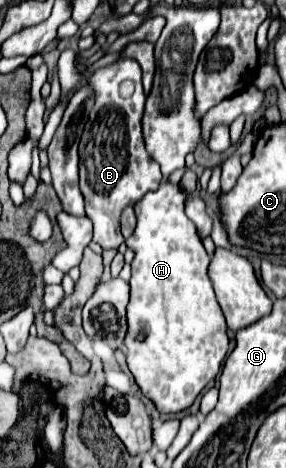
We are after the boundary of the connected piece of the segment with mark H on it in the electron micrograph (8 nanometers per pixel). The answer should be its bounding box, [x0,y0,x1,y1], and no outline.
[123,177,229,413]

